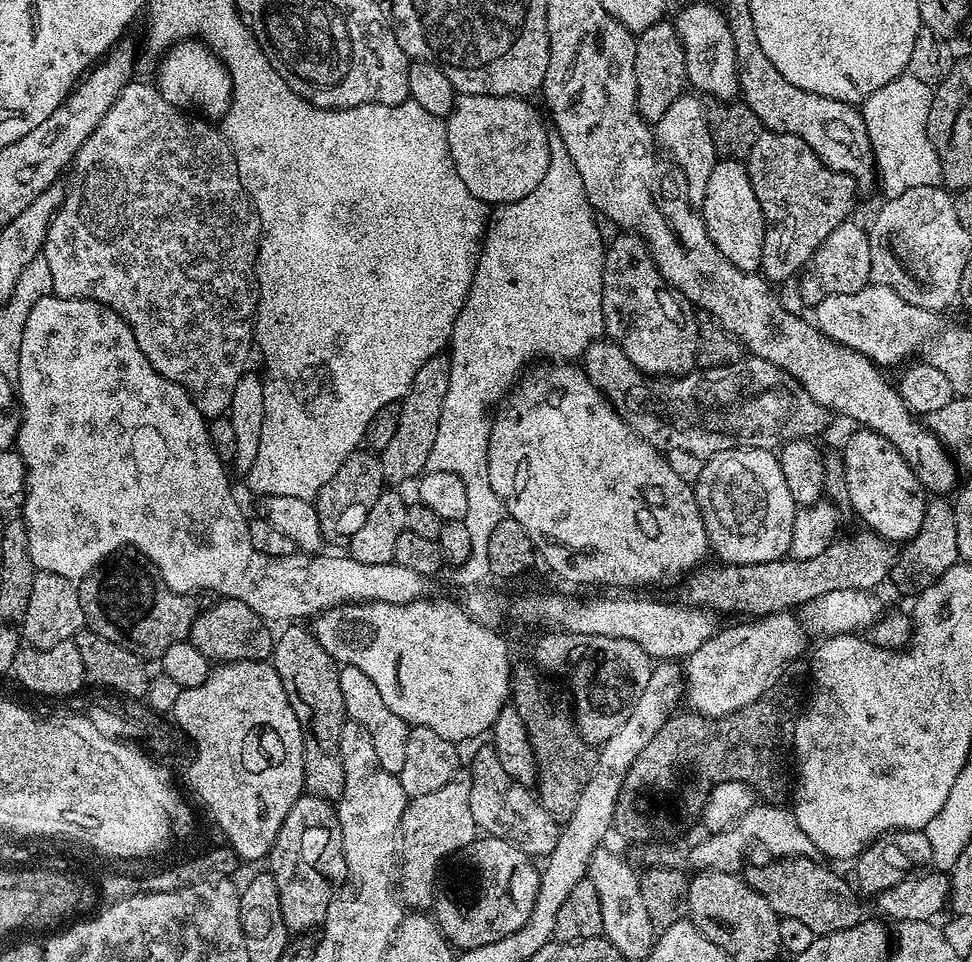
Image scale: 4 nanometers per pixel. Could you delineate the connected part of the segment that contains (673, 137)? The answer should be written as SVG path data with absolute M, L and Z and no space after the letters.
M696 94L678 97L674 106L670 106L670 110L666 110L666 114L662 114L662 118L655 121L654 139L663 151L665 148L672 155L673 162L680 167L680 172L684 175L684 184L688 187L687 203L692 206L703 205L706 182L710 178L710 170L714 170L718 159L718 153L708 129L705 101Z

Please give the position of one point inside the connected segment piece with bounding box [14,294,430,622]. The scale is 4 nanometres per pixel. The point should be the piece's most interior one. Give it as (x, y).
(132, 463)

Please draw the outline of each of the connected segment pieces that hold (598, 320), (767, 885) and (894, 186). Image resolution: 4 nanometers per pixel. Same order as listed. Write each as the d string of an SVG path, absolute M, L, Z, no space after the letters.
M555 134L549 135L548 149L550 162L542 182L538 182L538 186L534 186L526 198L491 209L488 228L484 231L480 261L468 291L466 305L468 329L464 332L464 344L468 348L476 347L477 356L451 357L452 369L442 406L442 418L438 422L438 434L428 459L427 471L454 474L466 488L466 514L463 522L466 534L470 534L475 563L480 563L480 566L487 565L486 550L494 526L498 526L498 522L506 516L504 503L490 486L488 439L492 426L487 408L499 405L512 391L521 379L520 371L527 366L531 356L576 358L605 335L602 270L606 240L600 237L600 228L596 225L597 213L588 203L588 195L582 186L582 174L578 174L578 166L574 166L574 158L570 158L562 138Z
M794 856L769 862L766 866L748 869L744 879L752 889L767 898L778 916L798 919L815 937L834 934L860 923L862 913L855 887L834 871L818 864L817 859Z
M905 74L894 78L894 82L886 82L882 90L874 90L874 94L864 99L862 115L866 122L872 153L876 159L878 188L884 191L885 197L906 194L906 190L914 190L914 186L937 186L941 183L938 154L928 137L928 119L933 95L933 85L918 82L918 78Z

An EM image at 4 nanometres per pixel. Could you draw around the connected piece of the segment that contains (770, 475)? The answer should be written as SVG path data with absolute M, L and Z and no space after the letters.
M735 448L716 452L701 464L694 491L715 559L726 564L785 559L798 506L786 486L777 453L766 448Z

